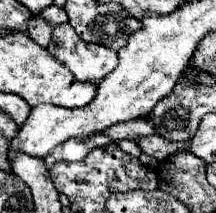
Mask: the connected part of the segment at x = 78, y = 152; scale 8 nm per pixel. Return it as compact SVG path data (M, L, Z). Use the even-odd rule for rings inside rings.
M96 135L92 139L84 139L84 143L80 143L80 139L68 139L64 143L60 143L60 147L56 147L56 151L52 151L52 155L46 161L46 167L54 165L54 163L64 161L81 161L86 157L88 151L92 151L92 147L100 147L100 145L107 145L113 143L113 139L104 136Z

